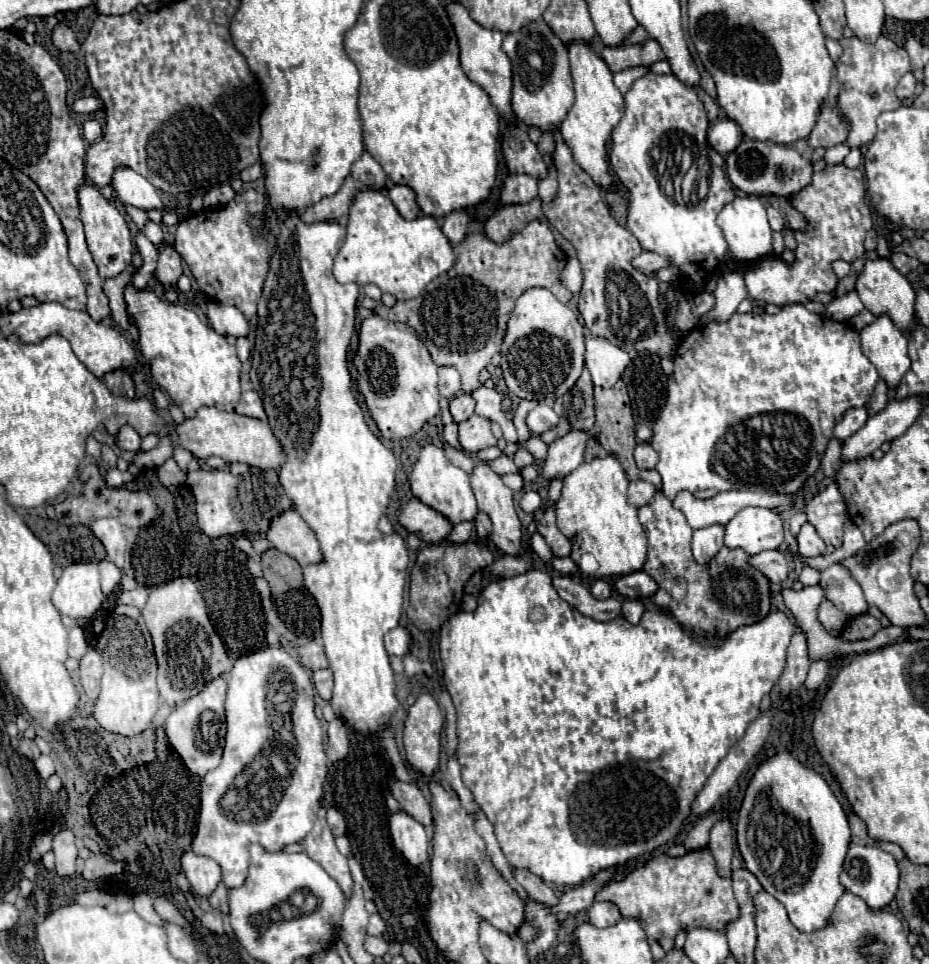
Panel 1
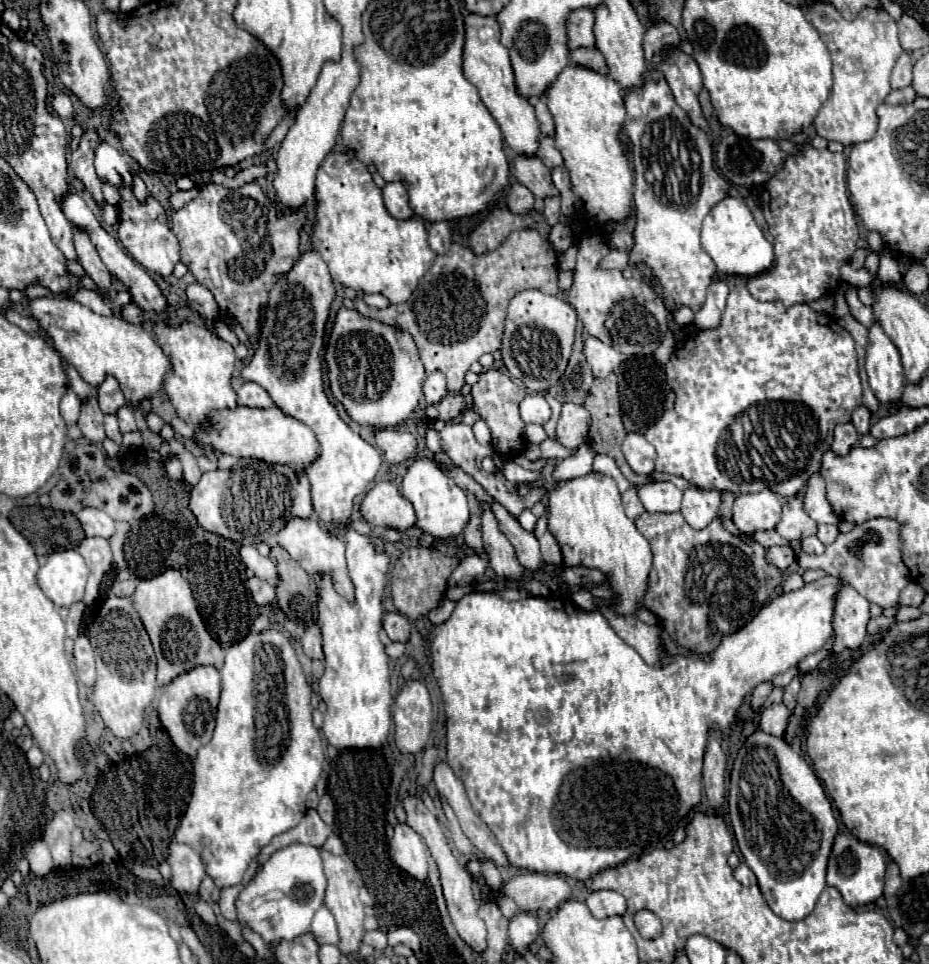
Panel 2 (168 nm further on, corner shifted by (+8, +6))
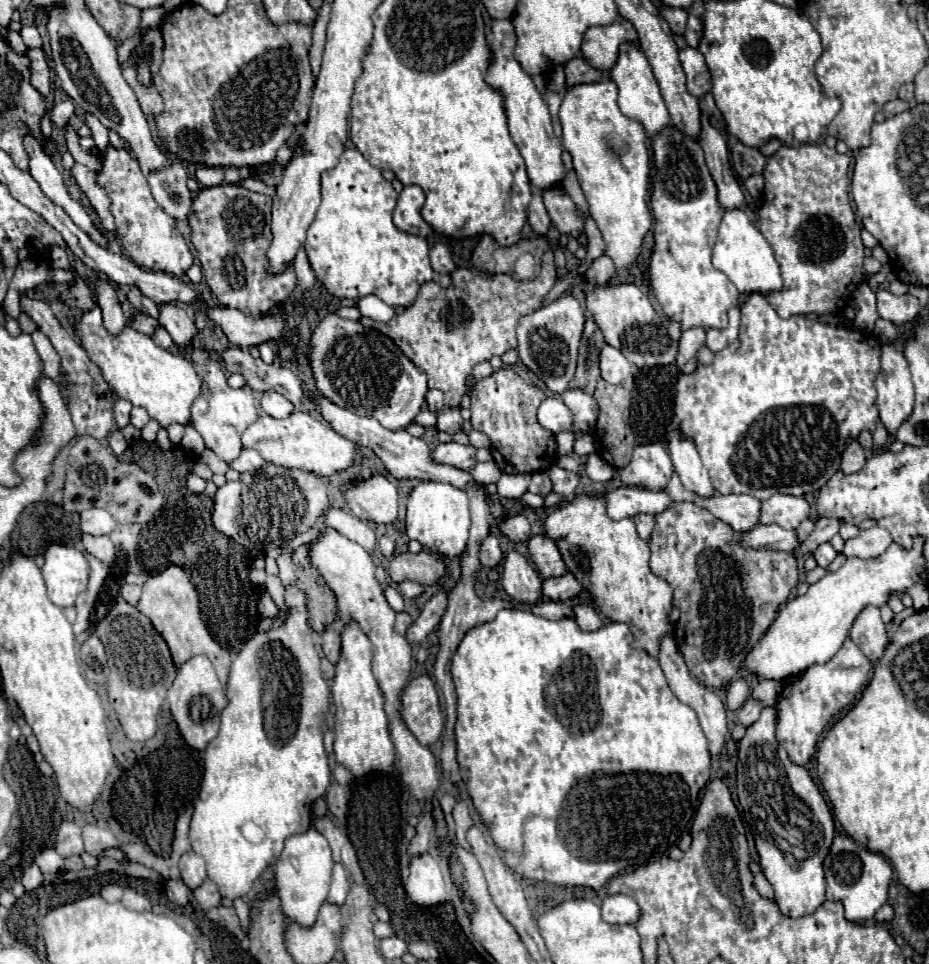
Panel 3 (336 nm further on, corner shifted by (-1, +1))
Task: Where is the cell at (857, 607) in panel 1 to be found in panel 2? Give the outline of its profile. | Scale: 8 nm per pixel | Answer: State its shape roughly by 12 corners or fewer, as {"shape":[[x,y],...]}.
{"shape":[[843,585],[835,595],[833,651],[867,637],[869,601]]}

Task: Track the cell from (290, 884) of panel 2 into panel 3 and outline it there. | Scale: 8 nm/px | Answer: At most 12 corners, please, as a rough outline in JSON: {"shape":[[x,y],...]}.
{"shape":[[316,828],[286,838],[274,886],[284,916],[316,922],[334,860]]}

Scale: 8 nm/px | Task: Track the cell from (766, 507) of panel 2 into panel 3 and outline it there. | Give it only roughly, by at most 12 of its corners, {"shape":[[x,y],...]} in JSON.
{"shape":[[774,494],[760,522],[794,530],[810,516],[804,496]]}

